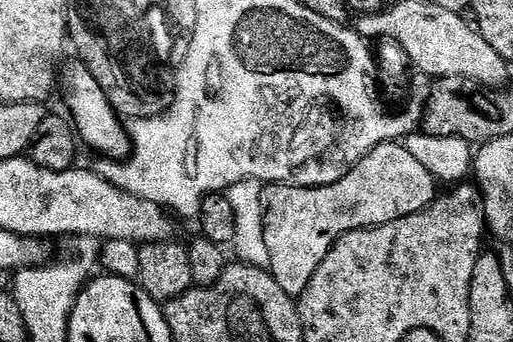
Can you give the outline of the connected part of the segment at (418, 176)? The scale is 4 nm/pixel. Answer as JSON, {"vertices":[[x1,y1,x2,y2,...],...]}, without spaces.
{"vertices":[[394,140,382,143,336,184,299,193,295,202,265,211,263,240,270,261,269,274,286,284,310,282,314,269,343,234,397,224,410,214,422,213,436,197,434,186,436,179,407,152,405,145]]}

